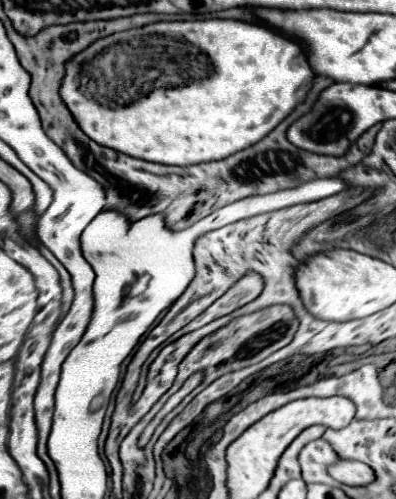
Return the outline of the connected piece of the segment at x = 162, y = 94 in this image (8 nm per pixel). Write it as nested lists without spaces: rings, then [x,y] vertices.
[[[241,20],[155,22],[99,38],[67,60],[59,96],[93,142],[147,162],[191,166],[223,160],[259,142],[305,100],[313,78],[303,50],[261,24]]]

